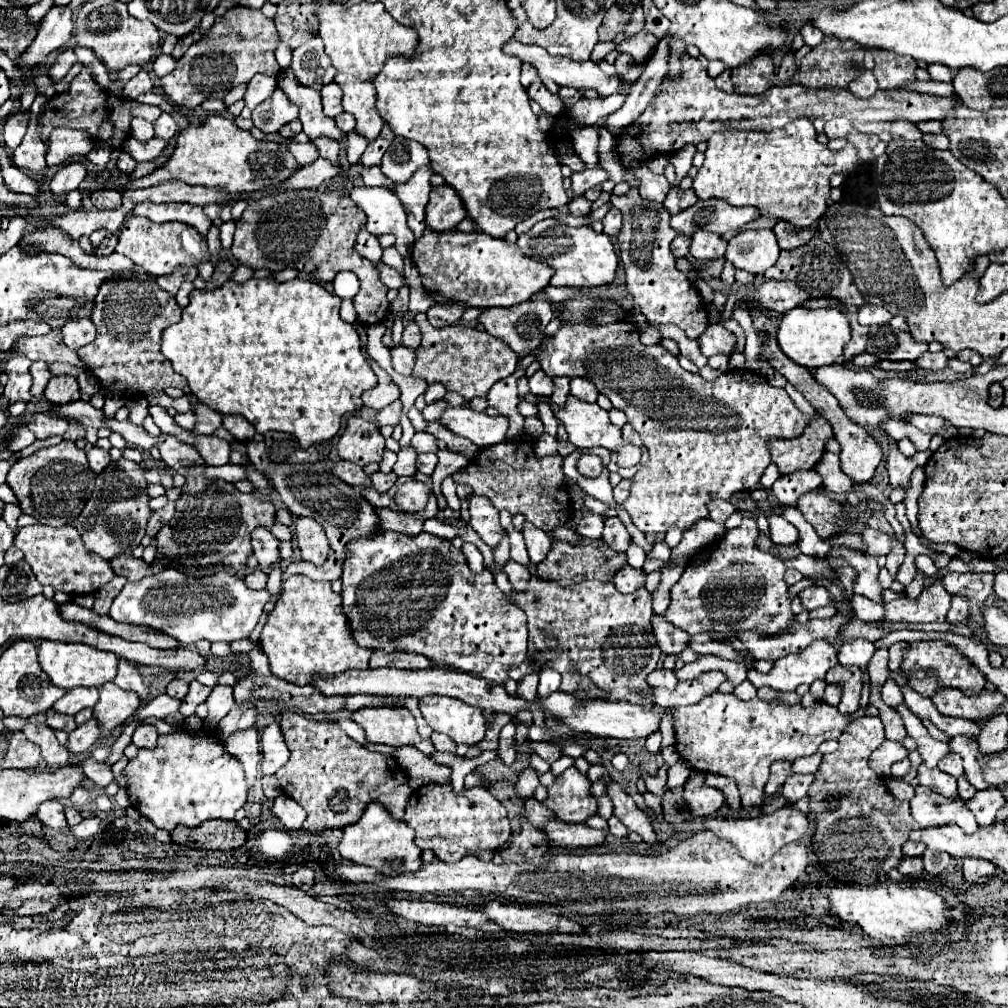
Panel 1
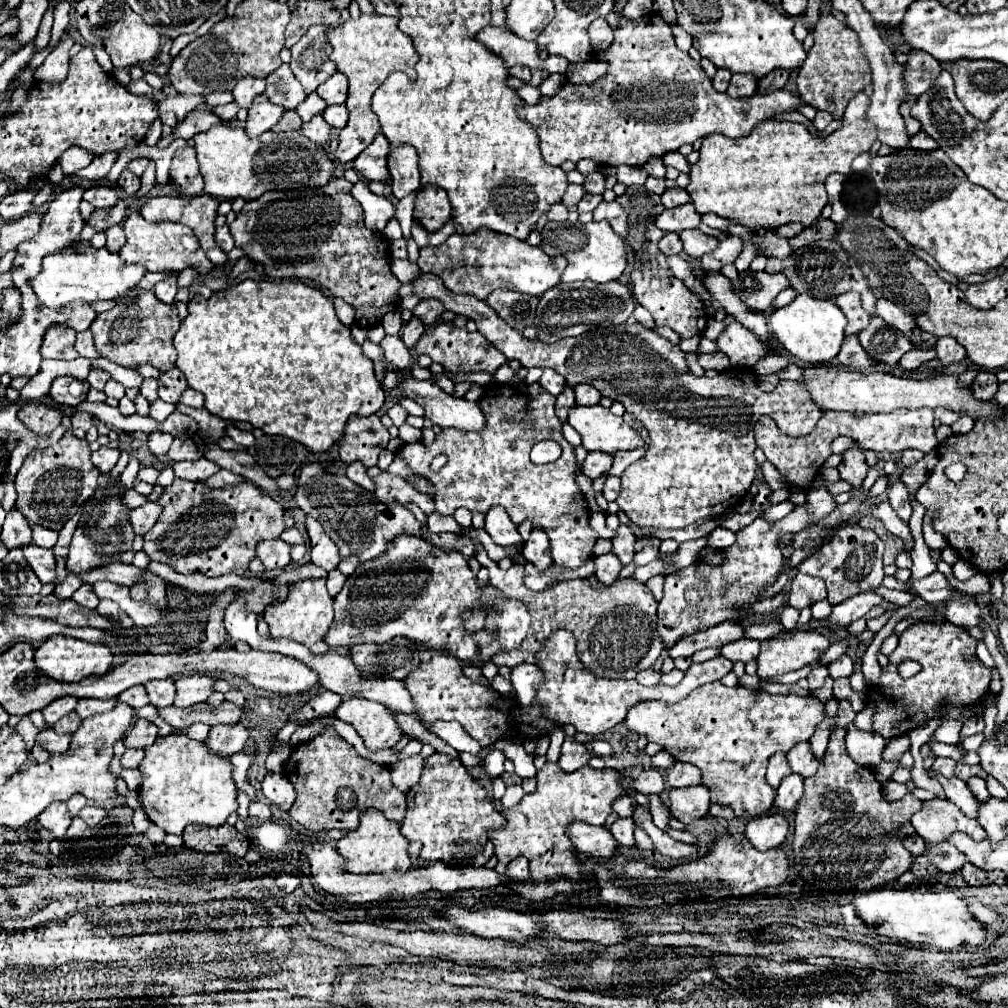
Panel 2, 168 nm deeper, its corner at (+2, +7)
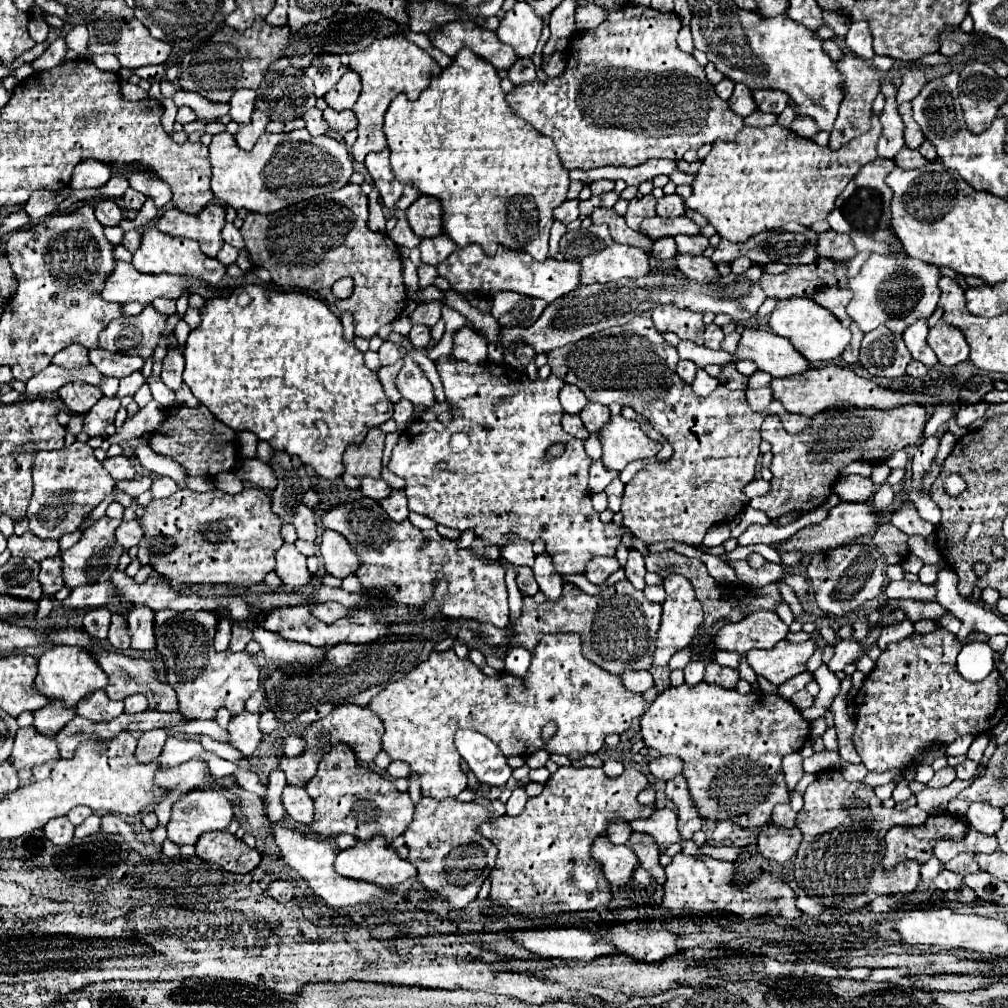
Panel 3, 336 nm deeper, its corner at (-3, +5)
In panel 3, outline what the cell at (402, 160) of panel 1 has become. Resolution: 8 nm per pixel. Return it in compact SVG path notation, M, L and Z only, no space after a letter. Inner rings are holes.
M404 186L404 192L402 192L400 200L398 200L398 206L394 206L394 208L396 210L406 210L416 198L418 198L418 190L414 186Z

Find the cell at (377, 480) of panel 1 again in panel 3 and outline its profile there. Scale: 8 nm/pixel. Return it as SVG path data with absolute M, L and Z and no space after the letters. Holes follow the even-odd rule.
M392 490L392 494L384 500L380 500L380 506L386 510L386 514L394 522L404 522L408 518L408 506L406 506L406 494L402 490Z

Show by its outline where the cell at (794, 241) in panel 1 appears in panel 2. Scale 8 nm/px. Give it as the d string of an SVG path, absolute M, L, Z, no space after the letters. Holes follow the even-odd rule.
M817 218L801 234L789 238L789 242L793 244L793 248L801 248L801 246L807 246L807 244L811 244L815 240L823 240L823 238L831 240L831 238L835 238L835 232L837 232L835 222L831 222L829 218Z

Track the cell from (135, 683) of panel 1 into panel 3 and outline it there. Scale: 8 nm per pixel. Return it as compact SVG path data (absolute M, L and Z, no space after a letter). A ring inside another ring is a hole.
M134 694L134 696L124 700L124 712L126 714L138 714L138 712L146 712L146 710L148 710L148 702L142 694Z

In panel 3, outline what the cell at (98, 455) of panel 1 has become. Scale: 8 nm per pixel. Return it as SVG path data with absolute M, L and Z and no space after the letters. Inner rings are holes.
M126 456L106 458L102 464L112 474L114 480L132 480L132 478L136 478L136 470L134 470L132 462Z

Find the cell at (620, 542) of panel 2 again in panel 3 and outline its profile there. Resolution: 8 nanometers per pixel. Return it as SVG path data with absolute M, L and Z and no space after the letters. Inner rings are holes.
M630 550L628 562L626 562L626 578L632 582L634 588L644 590L646 582L644 582L644 574L646 574L646 566L644 566L644 556L638 550Z

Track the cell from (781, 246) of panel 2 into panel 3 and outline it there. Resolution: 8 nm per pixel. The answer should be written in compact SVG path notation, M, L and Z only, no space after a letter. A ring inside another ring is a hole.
M790 222L778 230L768 230L768 232L762 232L762 234L756 234L752 236L748 242L742 242L742 244L734 244L734 242L728 242L728 240L720 240L720 244L714 248L714 254L712 254L712 262L718 264L718 262L732 262L740 256L746 256L750 258L754 264L770 264L770 262L782 262L782 264L788 264L788 266L794 266L794 264L810 264L810 262L816 262L818 254L816 254L816 244L818 244L818 234L802 224L796 224L796 222Z

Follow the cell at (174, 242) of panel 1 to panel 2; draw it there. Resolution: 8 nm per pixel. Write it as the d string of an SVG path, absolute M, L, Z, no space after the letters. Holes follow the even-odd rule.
M133 210L123 222L123 230L127 242L119 250L119 256L127 264L143 264L149 272L181 272L193 266L197 272L207 274L213 268L211 260L197 244L197 236L193 236L193 230L187 228L185 224L175 224L175 222L151 224L137 210Z

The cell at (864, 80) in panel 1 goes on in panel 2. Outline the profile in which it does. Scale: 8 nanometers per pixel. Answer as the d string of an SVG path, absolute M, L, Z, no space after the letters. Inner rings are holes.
M857 92L847 104L843 126L827 138L815 138L797 122L765 120L749 136L729 140L727 136L709 134L703 138L697 164L691 166L687 192L697 212L713 212L731 218L747 228L777 228L791 222L813 224L827 204L825 178L831 172L849 174L851 162L871 148L877 140L875 126L865 120L869 98Z

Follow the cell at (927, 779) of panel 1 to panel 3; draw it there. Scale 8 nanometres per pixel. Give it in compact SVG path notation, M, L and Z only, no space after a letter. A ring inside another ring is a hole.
M982 802L970 804L970 810L966 814L970 826L986 836L992 836L1004 822L1004 812L994 806L986 806Z

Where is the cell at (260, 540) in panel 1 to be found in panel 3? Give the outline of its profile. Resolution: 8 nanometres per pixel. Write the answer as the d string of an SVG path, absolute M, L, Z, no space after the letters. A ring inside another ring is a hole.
M282 544L276 552L276 574L294 592L310 584L312 574L306 568L306 556L296 550L294 544Z

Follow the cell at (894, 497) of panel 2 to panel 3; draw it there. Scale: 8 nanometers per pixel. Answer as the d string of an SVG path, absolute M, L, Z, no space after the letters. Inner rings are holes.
M910 500L902 502L900 508L892 514L892 524L908 536L922 536L922 538L928 538L936 530L934 524L930 524L918 516L918 512Z

